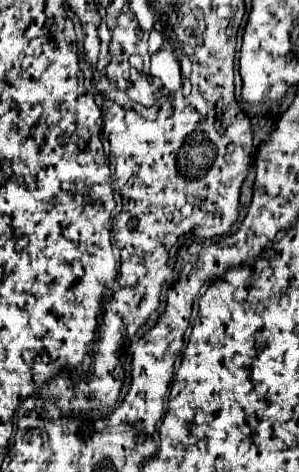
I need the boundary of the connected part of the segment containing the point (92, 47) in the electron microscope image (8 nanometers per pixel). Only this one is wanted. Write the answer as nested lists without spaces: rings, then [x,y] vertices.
[[[88,33],[86,41],[84,41],[84,53],[86,53],[86,61],[88,61],[88,63],[92,65],[92,69],[94,69],[94,59],[96,59],[98,53],[100,53],[100,43],[98,43],[96,33]]]

